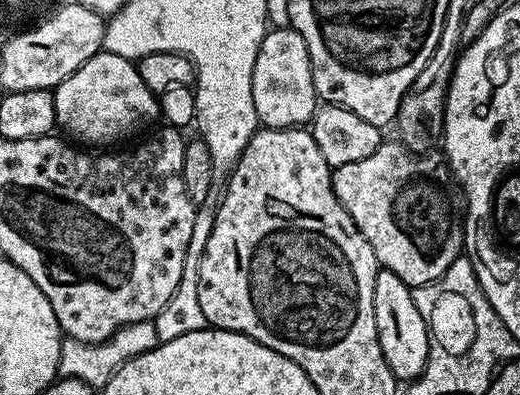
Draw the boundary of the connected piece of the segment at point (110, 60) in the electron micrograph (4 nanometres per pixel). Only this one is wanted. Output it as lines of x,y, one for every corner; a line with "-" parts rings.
99,50
91,60
85,61
71,76
61,81
53,94
58,130
64,136
80,139
75,141
95,149
122,144
119,143
122,139
129,138
134,131
141,130
155,118
158,120
161,115
159,100
149,85
141,81
138,66
130,59
104,50

